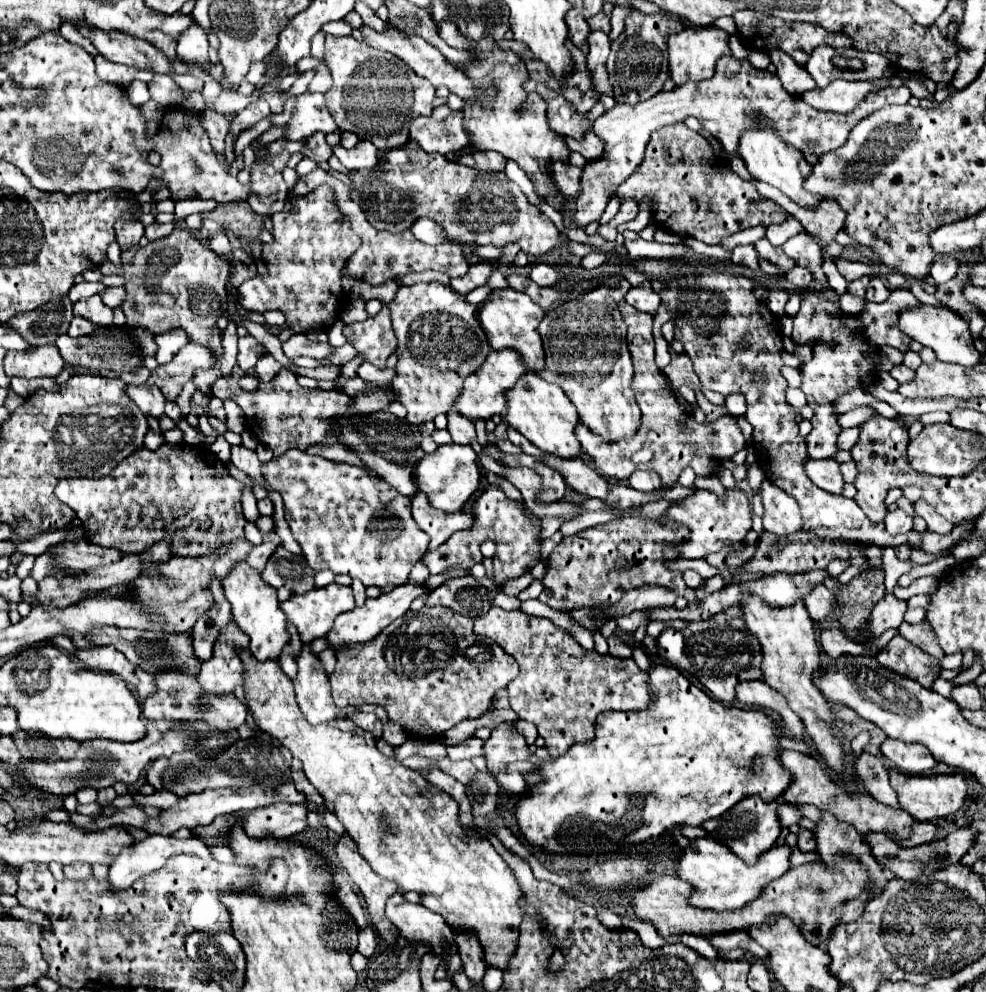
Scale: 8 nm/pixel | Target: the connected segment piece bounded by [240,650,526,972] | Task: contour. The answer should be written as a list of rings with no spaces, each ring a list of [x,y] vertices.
[[[242,650],[240,656],[246,668],[246,702],[254,714],[256,724],[302,762],[306,778],[324,796],[324,802],[334,806],[338,820],[344,824],[346,832],[352,836],[368,864],[380,876],[394,880],[400,892],[404,892],[404,886],[416,886],[426,908],[442,914],[444,920],[462,934],[472,934],[478,938],[484,950],[486,966],[506,972],[510,958],[518,950],[518,924],[526,914],[526,908],[520,904],[524,894],[516,882],[514,872],[494,850],[494,846],[490,846],[490,842],[478,830],[464,828],[460,824],[458,804],[454,798],[428,784],[420,772],[402,766],[394,758],[386,758],[378,750],[376,740],[372,740],[372,734],[360,730],[352,720],[340,718],[318,726],[308,724],[296,704],[292,682],[286,678],[280,666],[276,662],[258,662],[252,658],[250,650]]]

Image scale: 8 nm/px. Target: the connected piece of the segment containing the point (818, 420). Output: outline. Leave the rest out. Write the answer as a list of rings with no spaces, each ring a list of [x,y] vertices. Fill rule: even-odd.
[[[806,290],[800,292],[802,306],[800,312],[794,318],[794,332],[792,340],[796,344],[812,344],[812,360],[800,368],[802,374],[802,386],[800,390],[806,394],[808,404],[814,406],[814,418],[812,418],[812,432],[806,436],[808,454],[812,458],[834,458],[838,452],[836,440],[840,434],[838,414],[836,414],[836,398],[848,394],[856,386],[868,386],[878,382],[876,372],[876,352],[878,348],[892,346],[892,348],[910,348],[910,338],[900,332],[898,326],[898,314],[902,308],[919,306],[920,301],[916,300],[908,290],[892,290],[890,298],[882,304],[866,302],[864,310],[860,314],[846,314],[838,310],[836,302],[824,300],[822,296]],[[854,318],[862,324],[860,330],[850,330],[844,320]]]

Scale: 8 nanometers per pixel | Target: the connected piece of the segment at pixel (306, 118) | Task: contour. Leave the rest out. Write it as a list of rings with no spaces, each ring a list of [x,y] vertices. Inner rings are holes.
[[[306,92],[298,98],[294,118],[288,124],[288,128],[284,130],[284,134],[290,140],[300,140],[300,138],[306,138],[314,132],[330,134],[334,130],[338,130],[338,126],[324,106],[324,96]]]

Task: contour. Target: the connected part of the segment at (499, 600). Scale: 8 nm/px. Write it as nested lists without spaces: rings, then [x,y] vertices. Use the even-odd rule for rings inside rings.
[[[498,592],[496,596],[494,596],[494,600],[492,600],[496,606],[500,606],[500,608],[504,608],[504,610],[510,610],[510,608],[516,608],[516,606],[520,606],[520,600],[518,598],[508,598],[504,592]]]

